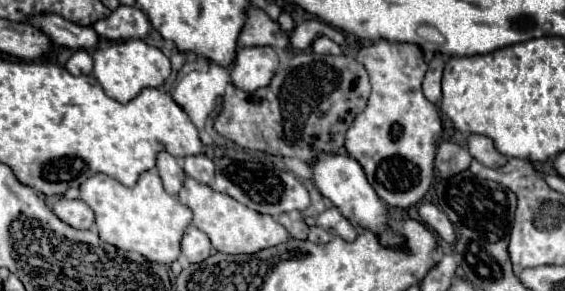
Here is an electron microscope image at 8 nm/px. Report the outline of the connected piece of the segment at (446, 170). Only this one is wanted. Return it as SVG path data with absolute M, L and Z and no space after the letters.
M441 142L435 156L435 166L443 176L453 176L457 172L463 172L469 168L473 156L467 148L455 144L455 142Z

